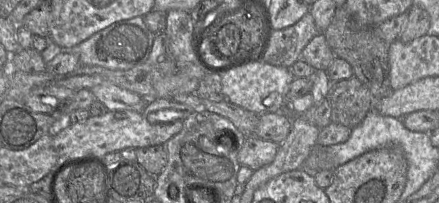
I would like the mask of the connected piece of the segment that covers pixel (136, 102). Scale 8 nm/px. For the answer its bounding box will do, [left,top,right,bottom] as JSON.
[90,84,146,112]

